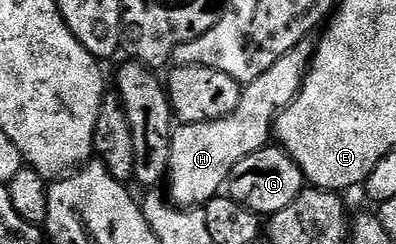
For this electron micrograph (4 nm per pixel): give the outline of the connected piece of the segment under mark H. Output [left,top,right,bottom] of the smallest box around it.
[166,40,315,210]

